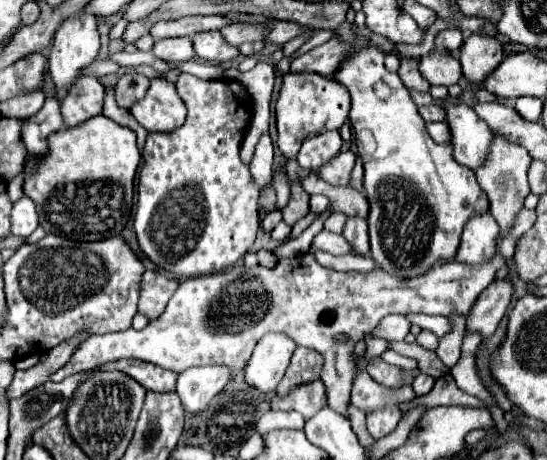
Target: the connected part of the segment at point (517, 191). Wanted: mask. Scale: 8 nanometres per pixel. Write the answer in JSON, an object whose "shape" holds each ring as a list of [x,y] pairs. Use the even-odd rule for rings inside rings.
{"shape":[[[499,135],[491,141],[489,149],[487,149],[487,157],[483,161],[483,165],[479,165],[477,169],[473,169],[479,187],[487,193],[489,197],[489,211],[495,217],[495,221],[501,227],[501,235],[507,233],[507,229],[513,225],[515,215],[523,209],[523,201],[525,197],[531,193],[529,191],[529,183],[525,179],[527,169],[529,169],[529,153],[523,147],[517,147],[513,143],[505,143],[505,139],[501,139]]]}

